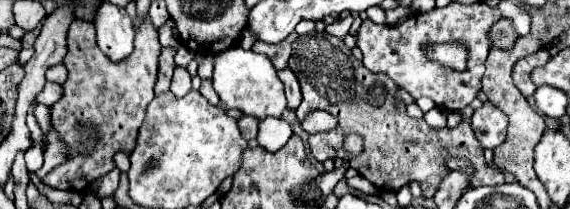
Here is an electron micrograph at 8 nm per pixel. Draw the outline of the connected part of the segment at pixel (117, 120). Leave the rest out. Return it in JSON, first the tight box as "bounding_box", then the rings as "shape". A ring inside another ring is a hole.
{"bounding_box":[43,16,161,192],"shape":[[[149,16],[135,30],[133,54],[129,54],[129,58],[123,58],[121,62],[109,62],[109,58],[105,58],[105,54],[101,52],[101,48],[95,42],[95,28],[89,20],[77,18],[71,22],[69,32],[67,32],[67,44],[69,44],[69,52],[65,56],[65,66],[69,70],[69,76],[67,76],[67,82],[63,84],[63,92],[65,92],[63,98],[51,106],[51,120],[53,120],[53,128],[59,132],[61,140],[65,140],[71,160],[67,164],[53,168],[43,178],[43,182],[51,188],[83,192],[91,182],[95,182],[97,178],[105,176],[107,172],[111,172],[115,168],[113,154],[117,150],[125,150],[125,152],[133,150],[133,146],[137,142],[137,130],[141,128],[141,124],[145,120],[145,110],[147,110],[149,102],[155,98],[153,84],[157,78],[157,58],[161,54],[161,44],[159,44],[159,32],[151,24]]]}

